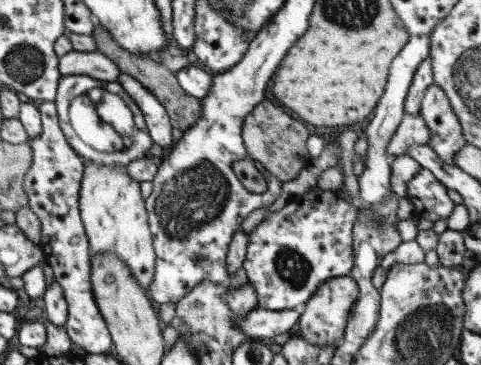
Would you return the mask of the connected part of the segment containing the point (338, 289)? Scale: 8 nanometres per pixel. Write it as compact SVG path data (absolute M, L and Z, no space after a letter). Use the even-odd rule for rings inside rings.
M348 276L333 277L318 285L317 289L311 293L311 297L300 308L299 336L305 341L309 341L309 345L336 348L343 337L349 310L351 310L357 294L358 287L355 281Z

